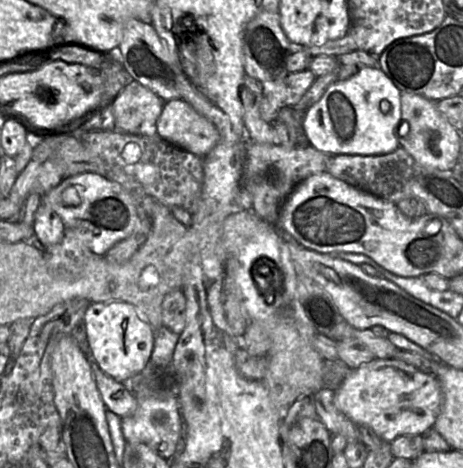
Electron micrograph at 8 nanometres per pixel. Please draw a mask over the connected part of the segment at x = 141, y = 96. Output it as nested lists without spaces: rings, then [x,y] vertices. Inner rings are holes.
[[[135,80],[117,95],[112,104],[114,129],[125,134],[153,136],[165,102]]]

